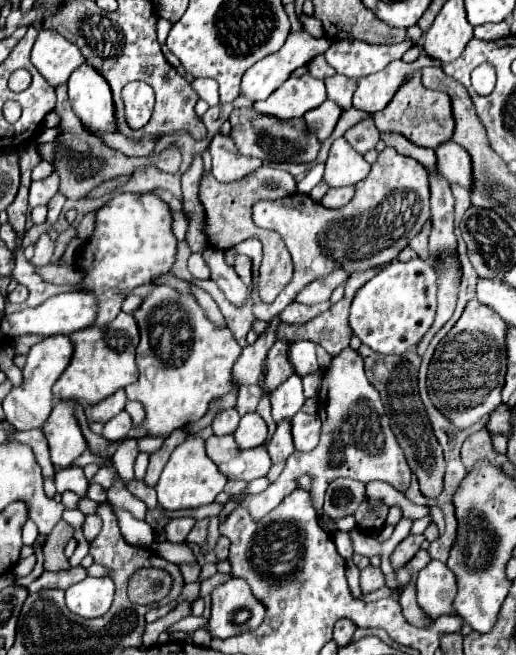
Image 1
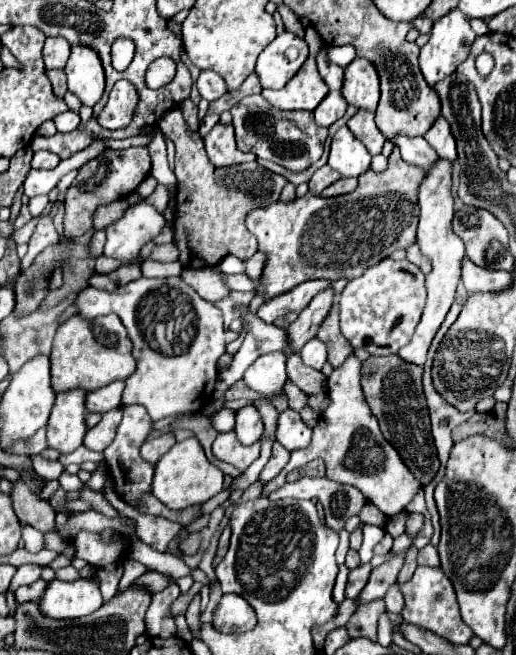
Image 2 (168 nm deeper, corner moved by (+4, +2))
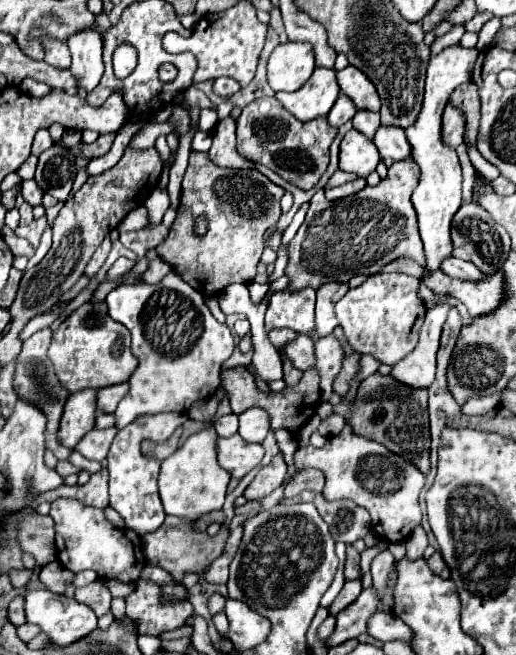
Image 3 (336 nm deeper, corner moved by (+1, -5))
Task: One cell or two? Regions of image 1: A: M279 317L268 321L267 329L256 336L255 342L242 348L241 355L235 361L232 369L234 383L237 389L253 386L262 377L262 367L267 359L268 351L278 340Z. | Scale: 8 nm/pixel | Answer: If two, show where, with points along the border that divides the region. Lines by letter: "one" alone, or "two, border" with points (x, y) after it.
A: one

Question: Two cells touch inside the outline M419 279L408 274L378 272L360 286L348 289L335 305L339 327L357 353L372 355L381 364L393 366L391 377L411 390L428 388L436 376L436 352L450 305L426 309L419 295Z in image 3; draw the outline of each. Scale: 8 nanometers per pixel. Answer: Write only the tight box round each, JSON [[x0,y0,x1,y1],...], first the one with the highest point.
[[335,272,427,366],[391,304,450,390]]

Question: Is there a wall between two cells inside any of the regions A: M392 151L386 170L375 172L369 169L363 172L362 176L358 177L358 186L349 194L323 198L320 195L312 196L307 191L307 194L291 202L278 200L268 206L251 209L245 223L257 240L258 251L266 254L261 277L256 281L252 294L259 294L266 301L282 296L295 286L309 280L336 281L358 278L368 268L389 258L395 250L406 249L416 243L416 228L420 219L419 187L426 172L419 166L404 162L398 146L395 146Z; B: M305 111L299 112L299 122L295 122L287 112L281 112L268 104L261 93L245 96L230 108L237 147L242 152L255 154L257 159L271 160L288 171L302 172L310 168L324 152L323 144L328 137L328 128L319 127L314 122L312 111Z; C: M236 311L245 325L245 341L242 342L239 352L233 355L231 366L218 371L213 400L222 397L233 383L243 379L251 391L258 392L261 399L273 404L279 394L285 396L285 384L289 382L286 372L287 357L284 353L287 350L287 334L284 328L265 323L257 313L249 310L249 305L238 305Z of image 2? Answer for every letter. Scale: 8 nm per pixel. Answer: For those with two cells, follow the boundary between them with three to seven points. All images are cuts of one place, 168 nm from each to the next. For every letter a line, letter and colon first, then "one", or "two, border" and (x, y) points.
A: one
B: one
C: two, border (283, 353), (275, 350), (259, 355), (244, 370), (242, 378)

